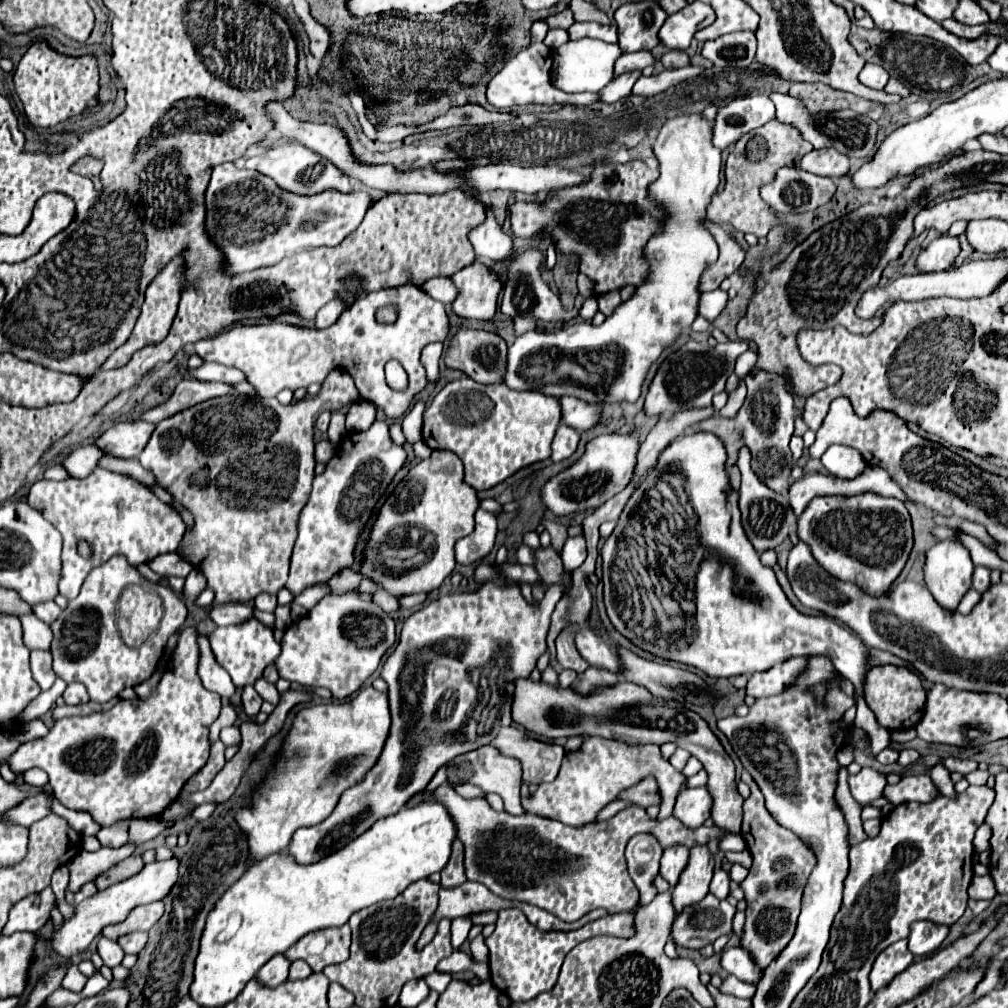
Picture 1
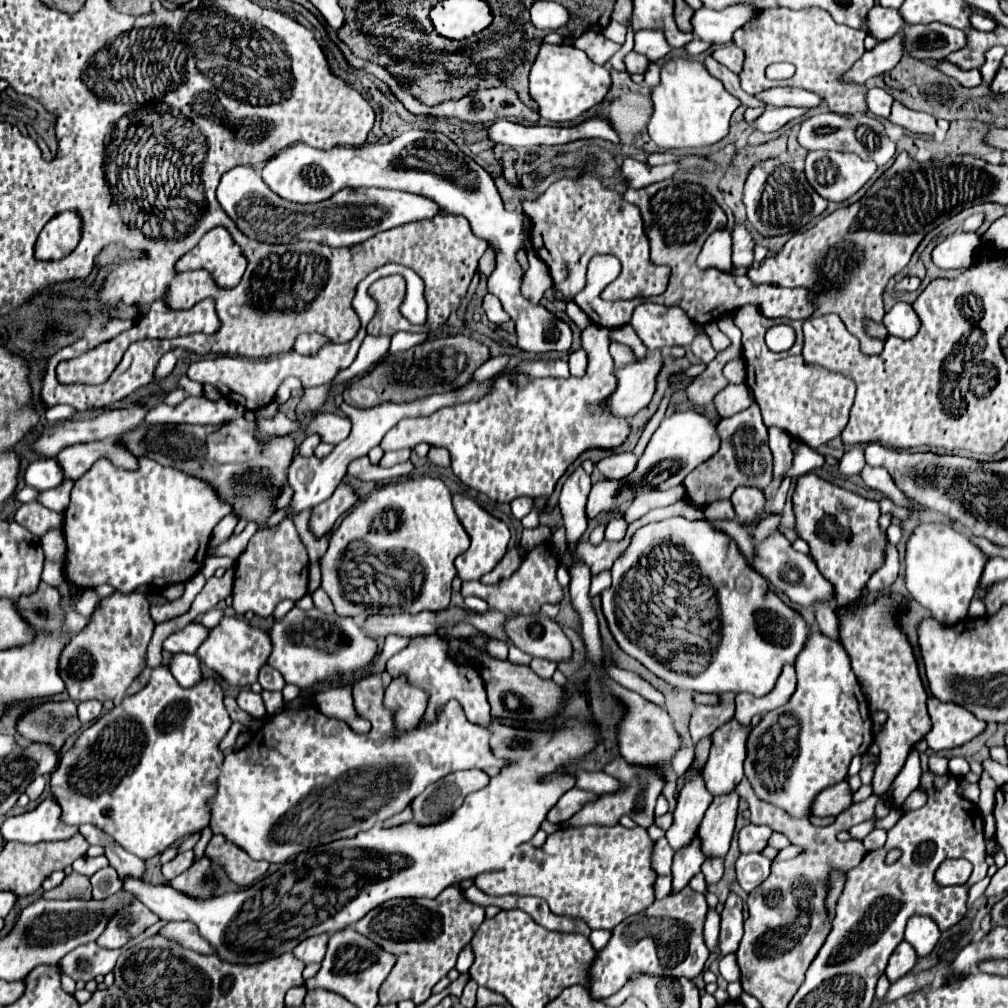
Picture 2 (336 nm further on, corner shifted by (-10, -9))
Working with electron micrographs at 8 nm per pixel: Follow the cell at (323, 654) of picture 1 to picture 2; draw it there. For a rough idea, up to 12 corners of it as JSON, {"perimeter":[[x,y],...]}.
{"perimeter":[[293,607],[269,629],[269,665],[301,689],[379,655],[353,617]]}

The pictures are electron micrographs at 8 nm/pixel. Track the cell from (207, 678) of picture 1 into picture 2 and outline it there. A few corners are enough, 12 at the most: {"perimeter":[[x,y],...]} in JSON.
{"perimeter":[[177,653],[171,673],[181,687],[203,681],[199,657]]}

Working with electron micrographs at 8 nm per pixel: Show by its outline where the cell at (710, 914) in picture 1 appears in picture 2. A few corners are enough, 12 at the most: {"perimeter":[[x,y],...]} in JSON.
{"perimeter":[[687,887],[619,923],[591,997],[635,973],[697,977],[705,895]]}

